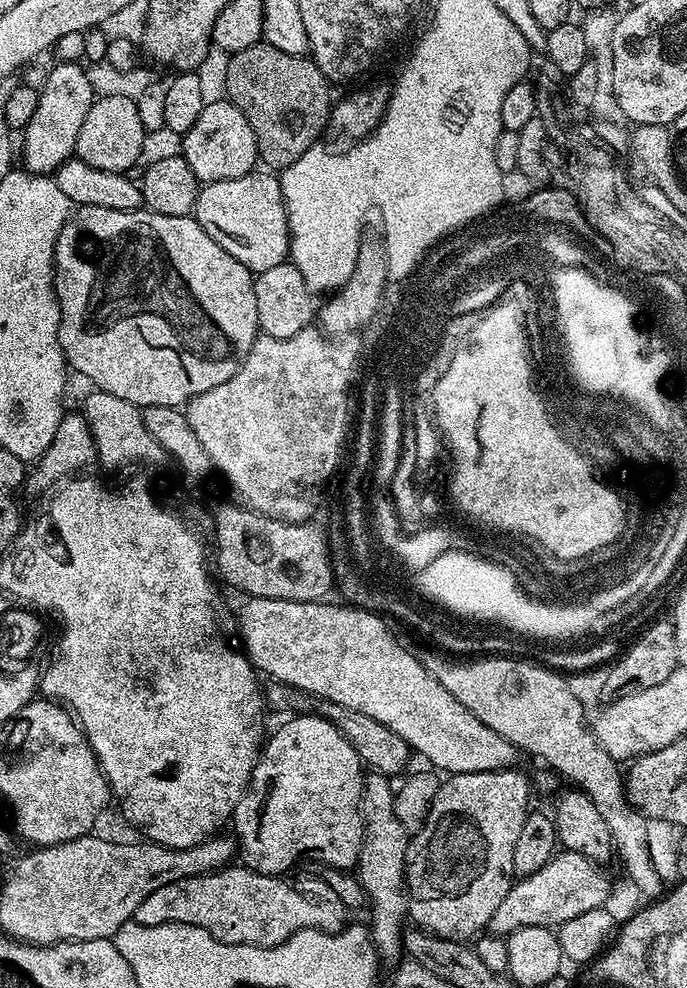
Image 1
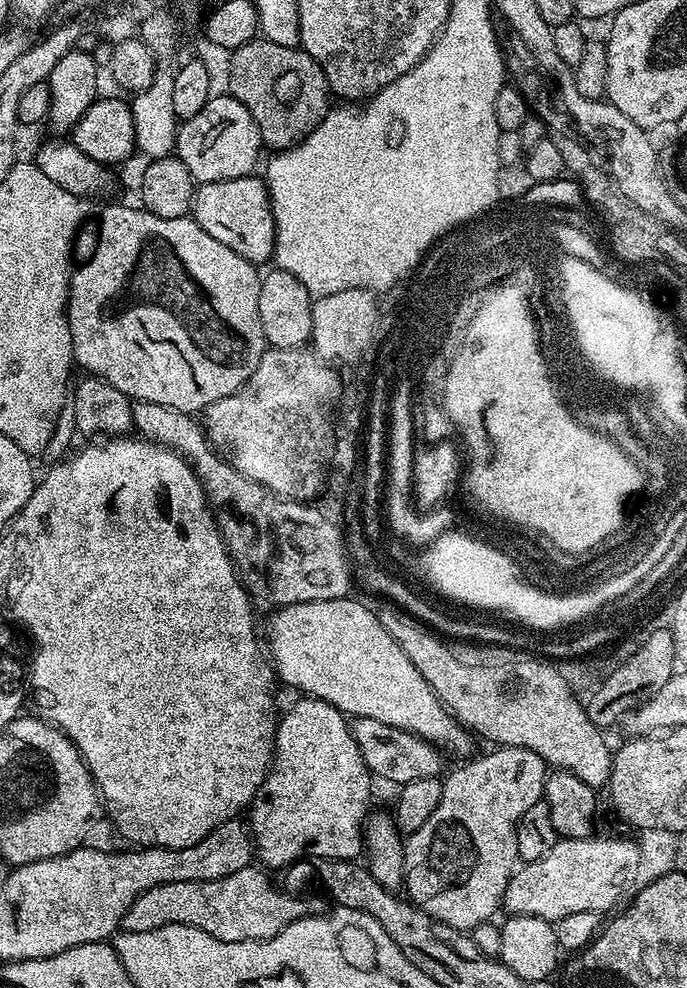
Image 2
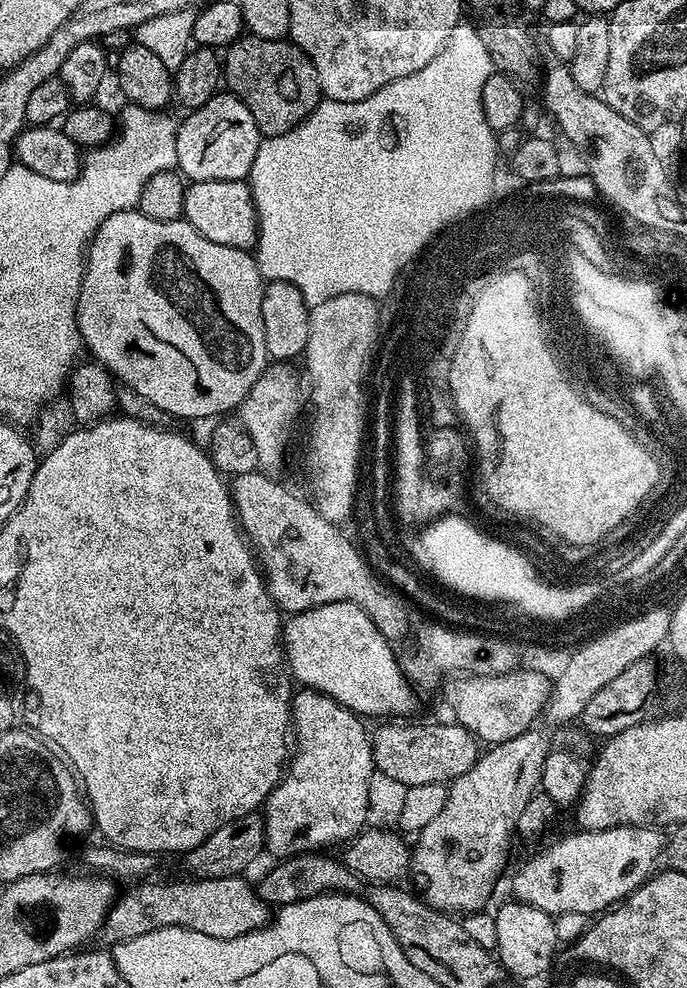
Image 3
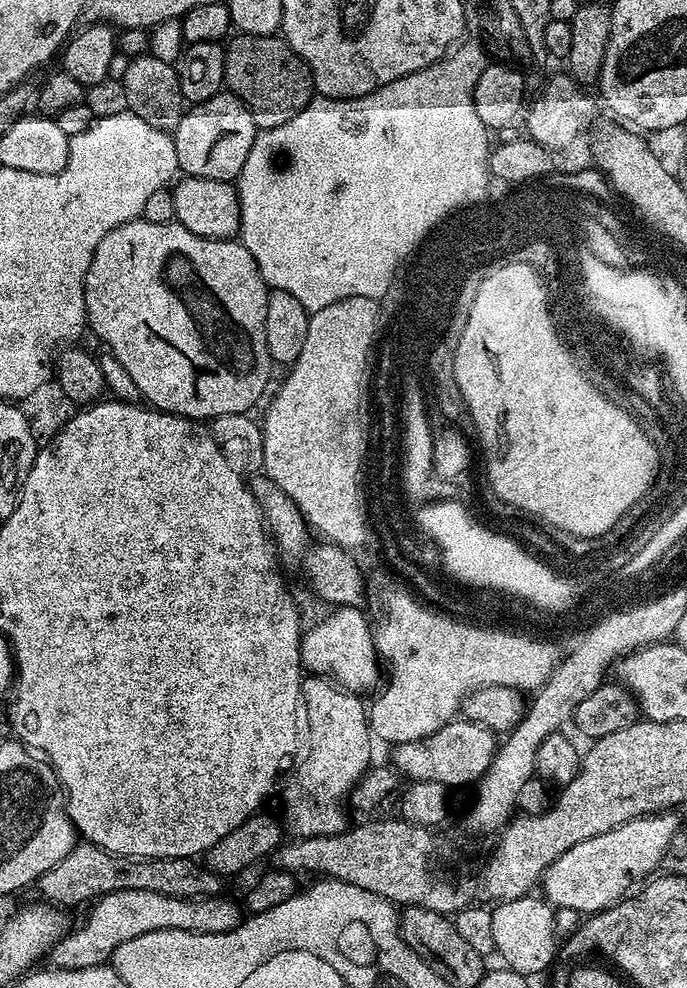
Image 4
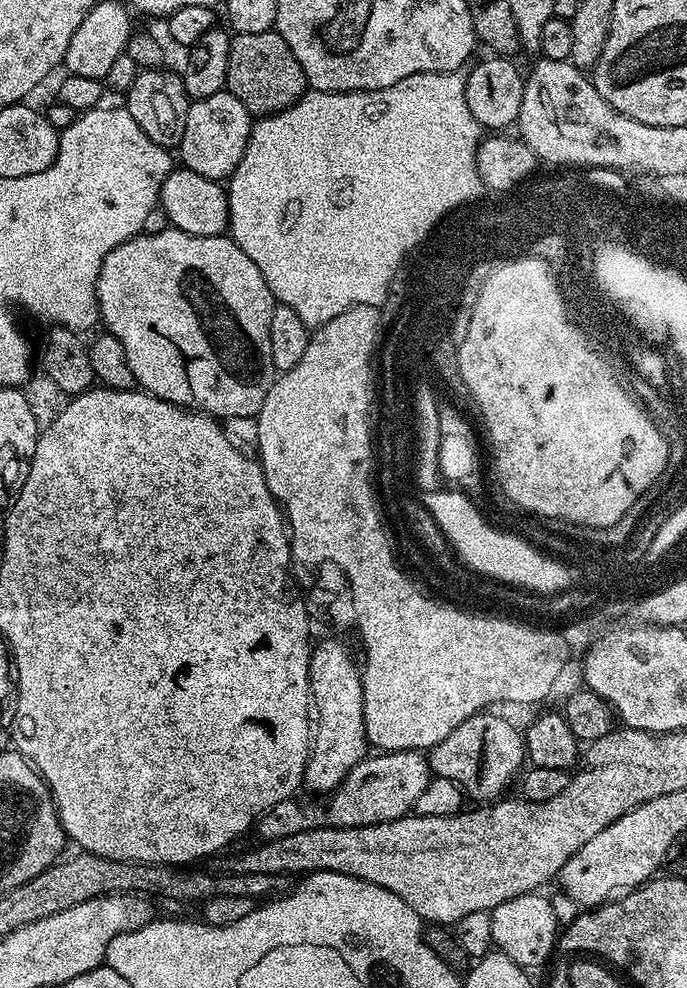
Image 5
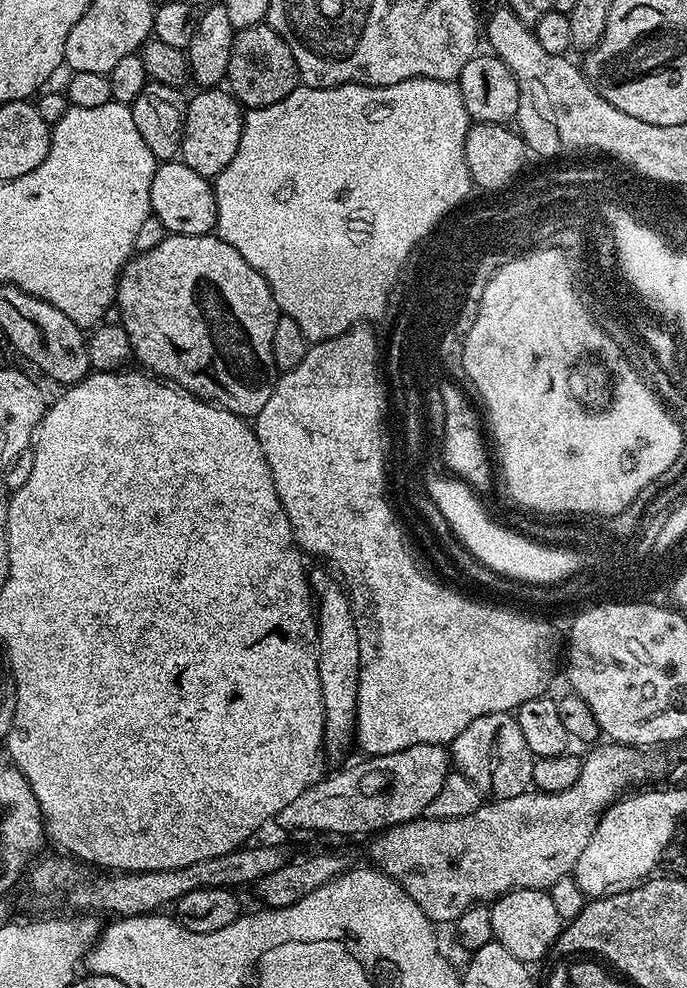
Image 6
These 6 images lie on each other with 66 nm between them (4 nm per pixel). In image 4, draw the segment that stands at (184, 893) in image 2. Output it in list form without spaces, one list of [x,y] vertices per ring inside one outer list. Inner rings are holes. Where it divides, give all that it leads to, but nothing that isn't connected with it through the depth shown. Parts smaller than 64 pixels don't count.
[[[114,890],[99,897],[87,909],[88,917],[73,932],[72,929],[65,931],[64,937],[52,948],[51,963],[58,968],[98,966],[111,961],[113,950],[122,946],[122,942],[130,942],[138,938],[138,934],[150,934],[154,930],[228,932],[239,926],[242,908],[237,901],[236,905],[226,897],[227,895],[221,894],[191,900],[172,898],[170,894],[154,894],[154,890]]]

